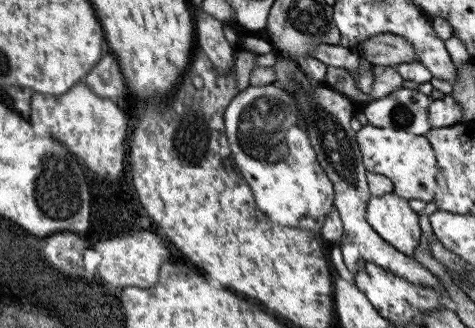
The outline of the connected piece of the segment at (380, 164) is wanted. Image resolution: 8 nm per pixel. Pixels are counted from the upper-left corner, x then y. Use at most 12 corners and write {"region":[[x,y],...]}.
{"region":[[368,124],[364,166],[394,193],[433,200],[437,158],[424,135]]}

